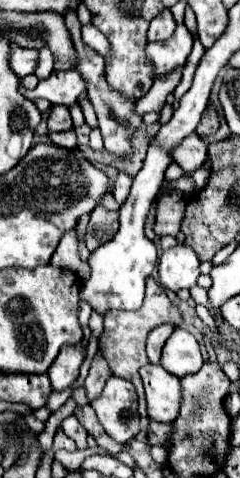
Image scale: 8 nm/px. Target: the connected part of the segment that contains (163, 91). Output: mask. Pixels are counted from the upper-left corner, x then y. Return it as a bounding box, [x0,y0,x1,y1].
[135,68,181,116]

